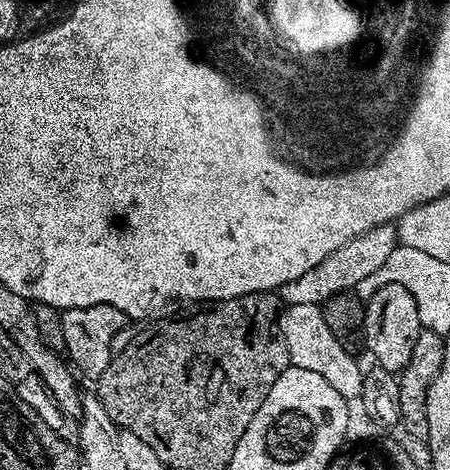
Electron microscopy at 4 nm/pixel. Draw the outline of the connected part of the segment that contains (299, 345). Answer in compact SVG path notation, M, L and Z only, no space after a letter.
M290 305L281 311L278 317L278 327L280 336L286 342L288 351L288 362L293 368L302 370L314 370L314 374L322 374L338 394L342 394L344 399L352 402L356 396L362 393L362 382L364 381L365 369L360 368L356 361L357 357L353 353L347 352L330 334L330 326L326 326L326 318L321 305Z

